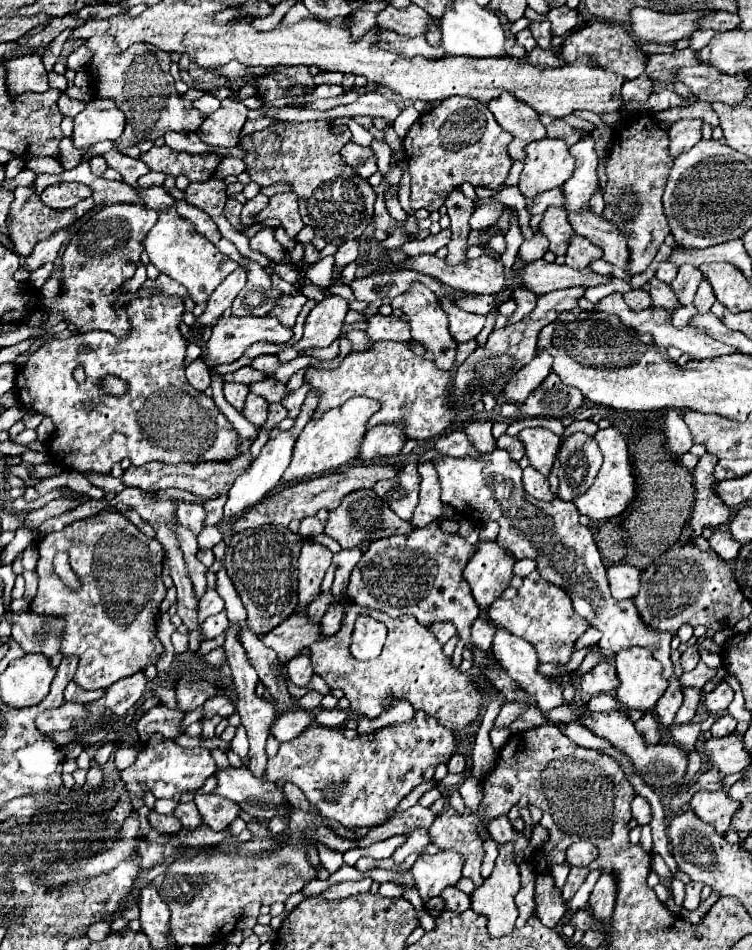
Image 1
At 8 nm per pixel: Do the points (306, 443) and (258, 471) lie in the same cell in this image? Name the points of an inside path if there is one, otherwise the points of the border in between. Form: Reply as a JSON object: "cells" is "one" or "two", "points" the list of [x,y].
{"cells":"two","points":[[281,484],[283,474],[285,473],[285,470],[289,467],[289,464],[291,463],[291,458],[293,457],[293,450],[298,438],[297,434]]}

